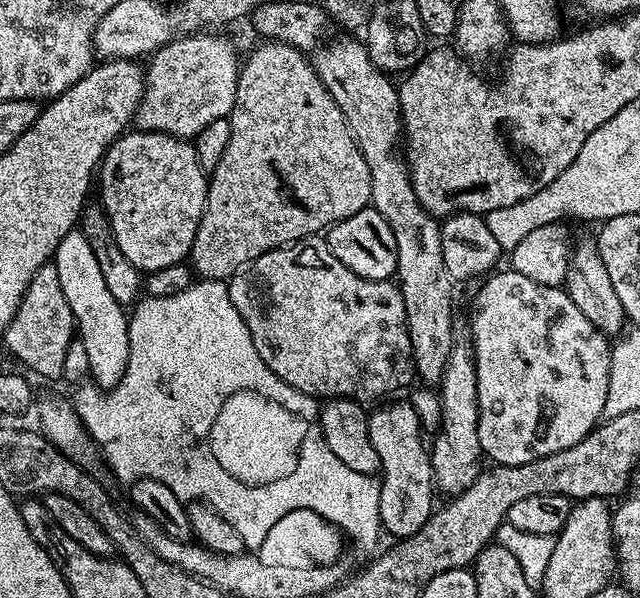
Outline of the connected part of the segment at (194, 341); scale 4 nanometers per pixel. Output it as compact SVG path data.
M197 280L197 281L194 281L194 282L193 282L193 283L192 283L192 285L190 285L190 286L188 286L188 288L186 288L186 290L183 290L183 291L181 291L181 292L177 292L177 293L176 293L176 294L175 294L175 295L173 295L173 296L163 296L163 297L162 297L162 298L153 298L153 297L148 297L148 296L145 296L145 297L142 297L142 298L141 298L141 299L140 299L140 301L138 301L138 302L137 302L137 303L136 303L136 305L134 305L134 306L133 306L133 307L132 307L132 310L131 310L131 313L130 313L130 314L129 314L129 315L128 315L128 319L129 319L129 359L128 359L128 360L127 360L127 372L123 372L123 380L119 380L119 384L115 384L115 385L114 385L114 386L113 386L113 387L111 387L111 388L110 388L110 389L109 389L109 390L103 390L103 389L101 389L101 387L100 387L100 386L98 386L98 385L96 385L96 384L88 384L88 385L89 385L89 386L85 386L85 385L82 385L82 386L81 386L81 387L80 387L80 388L77 388L77 389L81 389L81 388L82 388L82 390L77 390L77 391L75 391L75 392L74 392L74 394L71 394L71 401L72 401L72 403L73 403L73 407L74 407L74 408L75 408L75 412L76 412L76 413L77 413L77 415L78 415L78 416L79 416L79 420L80 420L80 421L81 421L81 423L82 423L82 424L83 424L83 425L84 425L84 426L85 426L85 430L86 430L86 432L88 432L88 434L89 434L89 437L90 437L90 438L92 438L92 439L93 439L93 444L94 444L94 446L96 446L96 447L97 447L97 449L98 449L98 451L99 451L99 454L100 454L100 457L101 457L101 458L102 458L102 459L103 459L103 462L104 462L104 465L105 465L105 462L106 462L106 464L107 464L107 465L109 465L109 470L110 470L110 472L111 472L111 473L113 473L113 474L114 474L114 476L115 476L115 477L117 477L117 478L118 478L118 480L119 480L119 481L121 481L121 482L125 482L125 483L124 483L124 484L132 484L132 483L134 483L134 482L137 482L137 481L138 481L138 480L139 480L139 479L140 479L140 478L150 478L150 479L151 479L151 480L159 480L159 481L160 481L160 482L162 482L162 483L163 483L163 484L167 484L167 488L171 488L171 492L175 492L175 496L176 496L176 497L177 497L177 498L180 498L180 499L181 499L181 501L182 501L182 503L185 503L185 504L188 504L188 503L190 503L190 502L192 502L192 501L194 501L194 500L200 500L200 501L203 501L203 502L206 502L206 504L207 504L207 505L209 505L209 506L210 506L210 507L211 507L211 508L212 508L212 510L214 510L214 511L215 511L215 512L219 512L219 516L223 516L223 520L227 520L227 524L231 524L231 528L235 528L235 532L239 532L239 536L240 536L240 537L241 537L241 539L242 539L242 540L243 540L243 544L244 544L244 545L245 545L245 547L246 547L246 548L248 548L248 549L249 549L249 550L250 550L250 551L253 551L253 552L255 552L255 551L257 551L257 550L258 550L258 549L259 549L259 548L260 548L260 546L261 546L261 545L262 545L262 544L263 544L263 539L265 539L265 537L266 537L266 536L267 536L267 532L271 532L271 527L272 527L272 526L274 526L274 524L276 524L276 523L277 523L277 522L278 522L278 520L283 520L283 516L287 516L287 512L295 512L295 511L296 511L296 510L310 510L310 511L311 511L311 512L315 512L315 513L316 513L316 514L318 514L318 515L319 515L319 516L321 516L321 517L323 517L323 518L325 518L325 519L326 519L326 520L328 520L328 521L329 521L329 523L330 523L330 524L332 524L332 526L336 526L336 527L337 527L337 529L338 529L338 530L340 530L340 531L341 531L341 533L342 533L342 535L344 535L344 537L345 537L345 538L346 538L346 539L348 539L348 541L349 541L349 542L350 542L350 543L352 543L352 545L353 545L353 542L354 542L354 544L355 544L355 545L357 545L357 546L362 546L362 548L363 548L363 549L365 549L365 550L369 550L369 549L371 549L371 548L372 548L372 546L373 546L373 545L375 545L375 544L376 544L376 542L377 542L377 537L379 537L379 536L380 536L380 537L382 537L382 534L383 534L383 527L382 527L382 524L381 524L381 517L380 517L380 516L379 516L379 496L380 496L380 495L381 495L381 484L380 484L380 481L378 481L378 479L377 479L377 478L376 478L376 477L374 477L374 475L371 475L371 474L364 474L364 473L363 473L363 472L354 472L354 470L352 470L352 469L351 469L351 468L347 468L347 464L343 464L343 463L342 463L342 462L341 462L341 461L339 461L339 460L338 460L338 458L337 458L337 457L336 457L336 456L335 456L335 452L331 452L331 451L330 451L330 450L327 450L327 449L326 449L326 448L325 448L325 439L324 439L324 438L322 438L322 437L321 437L321 428L320 428L320 425L319 425L319 402L318 402L318 399L316 399L316 398L314 398L314 397L313 397L313 395L311 395L311 394L304 394L304 393L303 393L303 392L299 392L299 391L298 391L298 390L296 390L296 389L295 389L295 388L291 388L291 387L290 387L290 386L289 386L289 385L288 385L288 384L286 384L286 383L285 383L285 381L284 381L284 380L282 380L282 379L281 379L281 378L280 378L280 377L279 377L279 376L275 376L275 372L271 372L271 368L267 368L267 364L263 364L263 356L259 356L259 352L255 352L255 344L254 344L254 343L253 343L253 341L252 341L252 340L251 340L251 332L247 332L247 324L243 324L243 316L239 316L239 312L235 312L235 304L231 304L231 296L230 296L230 295L229 295L229 283L228 283L228 281L225 281L225 280Z

